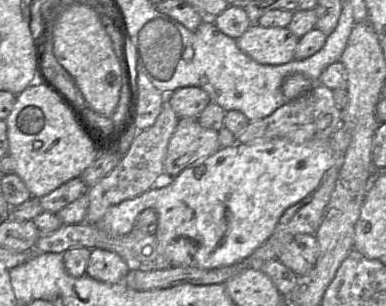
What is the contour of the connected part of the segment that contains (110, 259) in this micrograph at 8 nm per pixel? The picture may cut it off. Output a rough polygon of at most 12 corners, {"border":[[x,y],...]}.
{"border":[[91,249],[85,274],[122,283],[130,269],[117,253]]}

